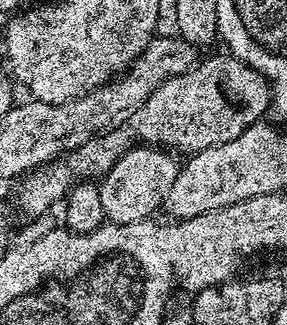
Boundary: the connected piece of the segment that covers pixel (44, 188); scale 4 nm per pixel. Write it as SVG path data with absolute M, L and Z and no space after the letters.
M230 55L222 56L207 57L204 61L202 58L188 73L168 77L153 95L149 95L149 99L145 99L145 103L106 133L89 139L89 143L81 143L50 165L39 166L22 182L20 207L27 213L45 212L54 201L62 202L68 191L80 181L104 178L113 163L138 144L190 155L229 143L249 126L260 124L264 120L263 112L268 112L271 106L271 82L243 61Z

